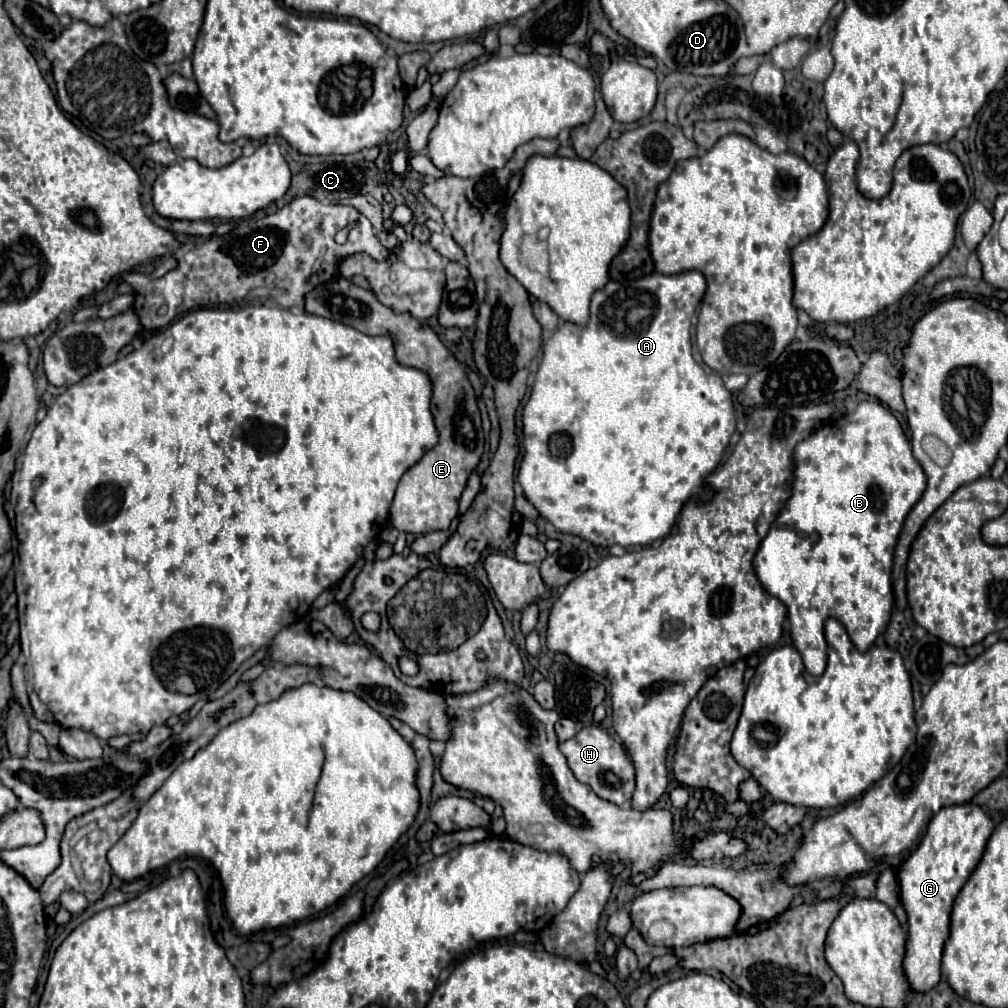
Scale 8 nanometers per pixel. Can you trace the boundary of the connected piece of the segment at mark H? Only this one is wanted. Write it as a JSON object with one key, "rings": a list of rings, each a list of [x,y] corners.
{"rings":[[[591,725],[591,727],[583,727],[573,739],[561,743],[559,747],[561,753],[567,757],[569,769],[575,773],[575,777],[581,783],[589,785],[597,793],[597,797],[611,801],[619,807],[629,803],[635,791],[635,769],[619,741],[611,739],[603,729]]]}

